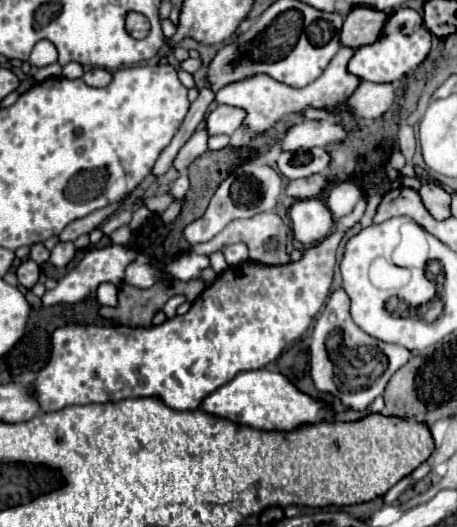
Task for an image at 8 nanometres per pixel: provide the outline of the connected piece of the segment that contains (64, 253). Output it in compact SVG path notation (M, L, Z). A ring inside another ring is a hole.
M60 241L60 243L52 249L52 253L50 253L50 263L56 265L56 267L66 267L66 265L72 261L74 253L76 253L74 243L62 243L62 241Z

